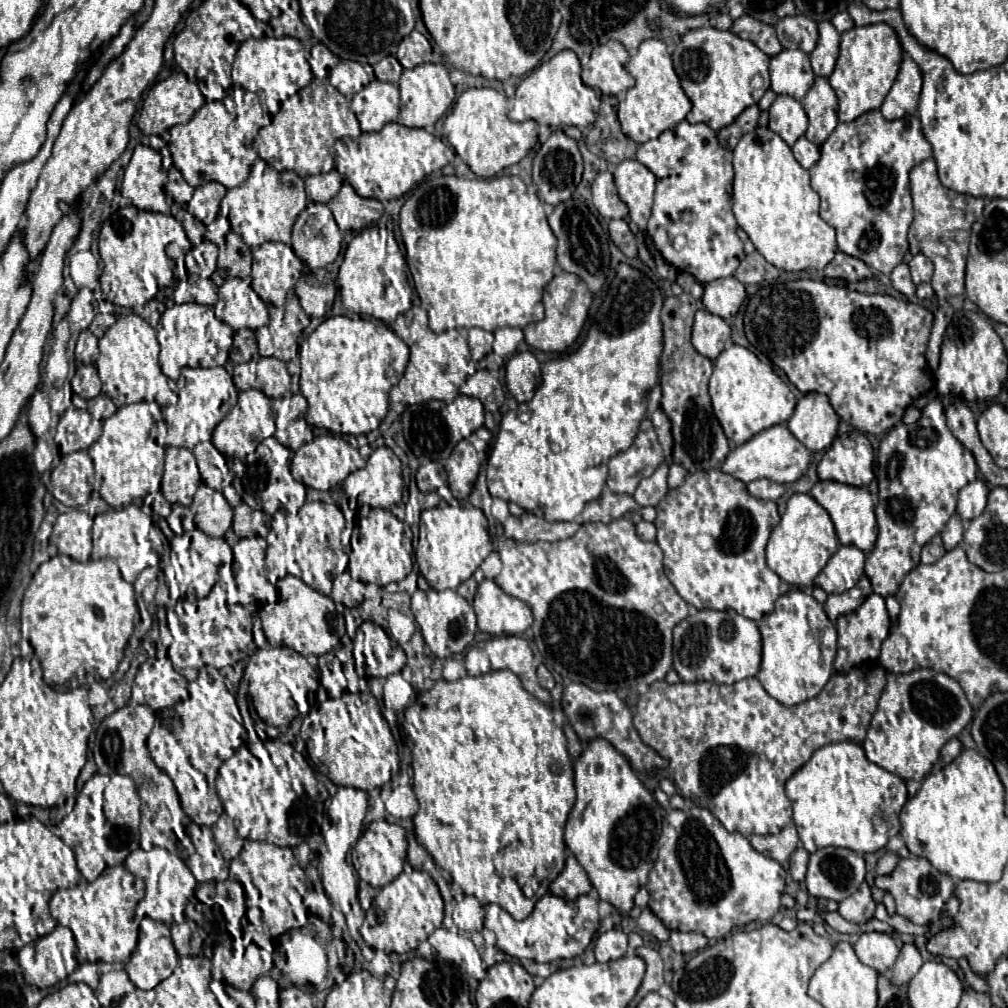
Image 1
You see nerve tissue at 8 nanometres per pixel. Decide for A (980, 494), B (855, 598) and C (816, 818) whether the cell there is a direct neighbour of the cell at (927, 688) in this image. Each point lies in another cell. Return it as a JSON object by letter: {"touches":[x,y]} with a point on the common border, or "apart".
{"A":"apart","B":"apart","C":{"touches":[881,766]}}

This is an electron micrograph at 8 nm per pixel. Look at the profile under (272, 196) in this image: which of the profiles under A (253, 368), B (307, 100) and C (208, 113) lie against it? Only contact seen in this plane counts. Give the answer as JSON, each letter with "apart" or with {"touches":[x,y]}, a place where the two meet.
{"A":"apart","B":{"touches":[279,170]},"C":{"touches":[240,184]}}

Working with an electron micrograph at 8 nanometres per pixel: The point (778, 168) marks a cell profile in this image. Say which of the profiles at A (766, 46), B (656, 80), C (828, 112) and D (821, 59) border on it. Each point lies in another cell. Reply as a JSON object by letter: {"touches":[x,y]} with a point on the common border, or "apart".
{"A":"apart","B":"apart","C":"apart","D":"apart"}

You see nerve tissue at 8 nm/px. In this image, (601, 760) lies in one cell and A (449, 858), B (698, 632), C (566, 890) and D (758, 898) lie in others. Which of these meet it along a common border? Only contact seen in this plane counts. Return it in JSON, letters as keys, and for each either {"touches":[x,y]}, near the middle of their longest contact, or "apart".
{"A":{"touches":[573,804]},"B":"apart","C":{"touches":[584,870]},"D":{"touches":[657,847]}}

